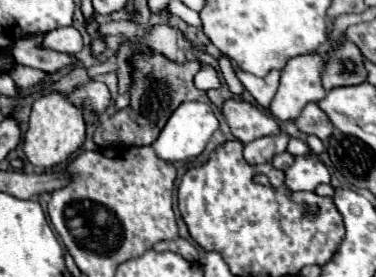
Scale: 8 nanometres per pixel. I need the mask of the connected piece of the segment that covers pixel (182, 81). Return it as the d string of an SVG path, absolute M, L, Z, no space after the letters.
M144 49L144 51L134 51L134 55L130 57L130 67L132 67L132 85L128 89L130 105L126 109L116 111L112 117L100 121L100 125L94 131L94 141L98 147L110 147L118 143L150 145L180 103L208 97L206 91L200 91L192 85L192 77L200 69L200 61L196 59L176 63L162 53Z

